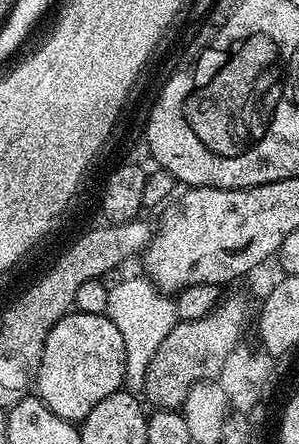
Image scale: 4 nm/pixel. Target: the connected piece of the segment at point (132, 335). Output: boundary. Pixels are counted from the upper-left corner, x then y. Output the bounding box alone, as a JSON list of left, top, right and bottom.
[105,277,179,388]

